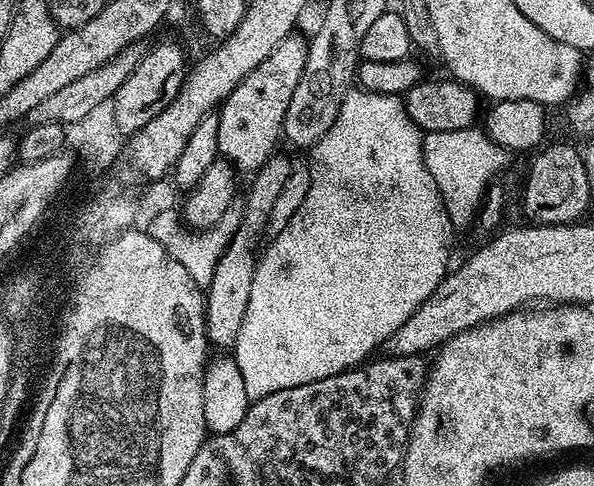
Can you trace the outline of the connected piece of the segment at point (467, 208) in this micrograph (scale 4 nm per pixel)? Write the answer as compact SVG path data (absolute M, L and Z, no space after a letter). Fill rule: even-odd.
M481 127L426 133L421 146L423 163L427 171L431 171L431 179L435 179L439 195L443 195L447 215L453 220L454 226L469 225L472 221L474 224L481 202L490 188L488 185L504 171L505 164L511 160L510 154L496 145Z

